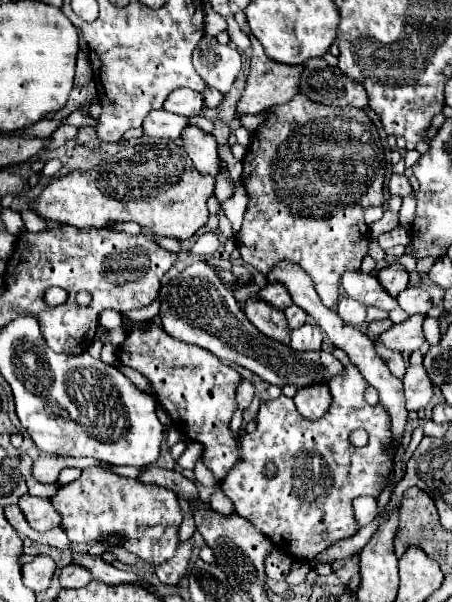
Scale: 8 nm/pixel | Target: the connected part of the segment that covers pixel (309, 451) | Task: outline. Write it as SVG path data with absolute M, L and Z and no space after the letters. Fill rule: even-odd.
M334 349L334 357L338 357L344 365L344 375L330 379L332 403L326 415L318 421L308 421L296 411L290 397L264 401L258 409L256 431L250 435L238 435L240 461L220 481L220 489L230 497L238 515L246 517L258 531L262 531L278 551L300 563L312 563L328 547L352 537L360 529L354 519L352 501L358 495L376 495L390 469L390 461L384 455L384 445L390 441L386 411L382 411L380 405L372 407L364 401L364 389L368 383L362 381L362 375L358 375L358 369L346 359L346 355ZM354 429L368 431L368 443L364 447L354 447L350 443L350 433ZM266 461L274 461L278 467L274 479L266 479L262 473Z

